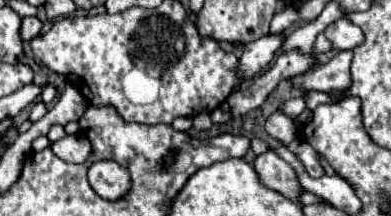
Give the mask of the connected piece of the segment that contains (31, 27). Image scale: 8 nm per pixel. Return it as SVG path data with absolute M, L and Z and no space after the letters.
M36 16L34 18L24 18L22 26L20 26L20 38L24 42L28 42L28 40L32 40L40 32L40 28L42 28L42 22Z

